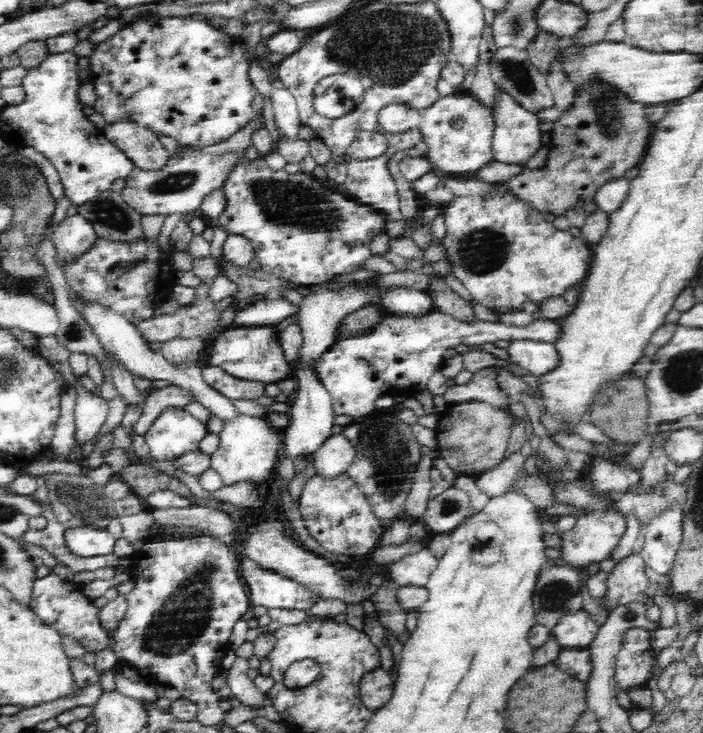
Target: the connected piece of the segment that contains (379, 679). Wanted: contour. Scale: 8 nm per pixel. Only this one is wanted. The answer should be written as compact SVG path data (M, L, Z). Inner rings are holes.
M378 668L362 678L358 700L361 700L371 711L376 711L392 698L394 685L389 672Z

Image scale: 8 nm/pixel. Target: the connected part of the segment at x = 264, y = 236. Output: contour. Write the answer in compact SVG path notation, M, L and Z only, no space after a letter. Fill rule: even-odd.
M256 158L254 162L239 160L230 170L222 188L227 199L224 212L218 216L217 226L222 226L228 234L242 235L253 244L253 254L264 272L297 285L321 285L344 274L360 270L360 266L372 256L370 242L376 234L385 230L387 215L362 205L348 195L336 194L326 190L318 179L302 171L295 174L280 169L274 171Z

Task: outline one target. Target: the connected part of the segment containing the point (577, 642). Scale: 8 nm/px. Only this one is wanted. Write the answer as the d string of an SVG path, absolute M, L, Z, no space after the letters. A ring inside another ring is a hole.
M585 610L566 612L566 614L551 628L562 648L586 649L597 635L599 626Z

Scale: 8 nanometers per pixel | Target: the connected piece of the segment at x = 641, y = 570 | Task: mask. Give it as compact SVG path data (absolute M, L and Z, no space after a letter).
M641 554L626 556L624 560L615 563L606 581L608 593L602 602L603 608L614 610L630 602L644 603L649 598L647 591L651 579L646 576L645 561Z

